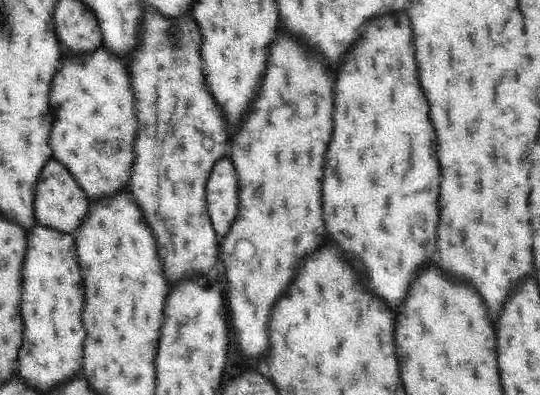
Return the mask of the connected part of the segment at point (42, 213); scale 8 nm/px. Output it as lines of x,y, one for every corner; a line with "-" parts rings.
50,158
50,162
46,162
44,170
40,172
38,194
36,194
34,206
36,206
36,218
40,220
40,224
44,222
44,226
50,226
62,232
74,232
82,224
90,202
84,190
80,190
80,186
72,178
72,174
68,174
68,170
60,162

